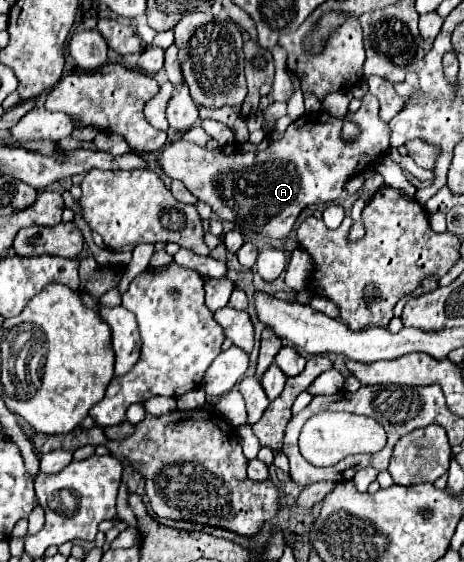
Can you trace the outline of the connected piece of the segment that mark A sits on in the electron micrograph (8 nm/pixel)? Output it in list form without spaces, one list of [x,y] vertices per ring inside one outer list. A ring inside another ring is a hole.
[[[367,94],[361,108],[351,114],[349,120],[355,120],[361,128],[361,134],[355,142],[343,142],[341,140],[341,126],[343,118],[333,118],[325,112],[307,112],[301,118],[297,118],[283,134],[267,134],[267,138],[255,146],[251,142],[231,142],[225,146],[219,146],[217,150],[205,150],[203,146],[189,142],[189,140],[175,140],[167,144],[159,154],[157,154],[157,164],[163,168],[163,172],[173,178],[181,180],[185,188],[197,196],[201,202],[209,204],[213,212],[221,220],[237,222],[241,228],[259,232],[269,238],[279,238],[285,240],[287,234],[291,232],[299,212],[305,206],[313,204],[329,204],[339,198],[343,192],[343,186],[349,178],[355,174],[363,172],[365,166],[373,166],[381,154],[389,150],[389,126],[379,118],[379,102],[373,98],[373,94]]]

